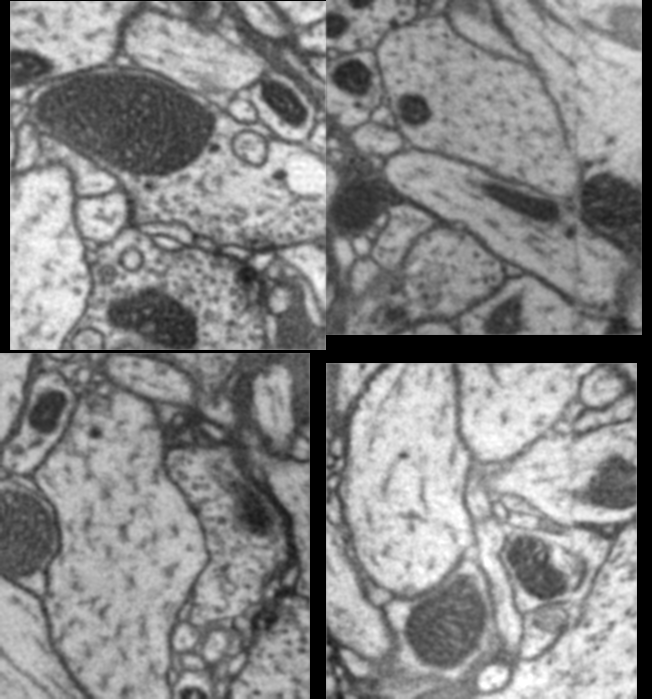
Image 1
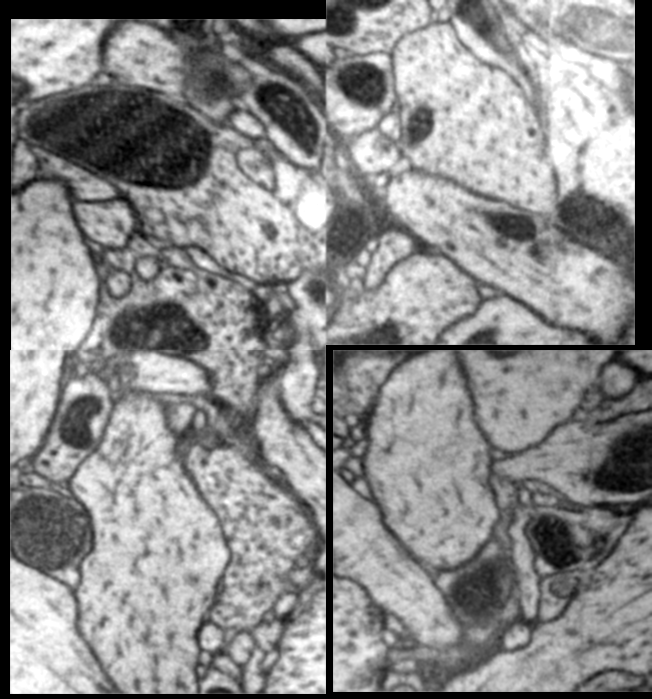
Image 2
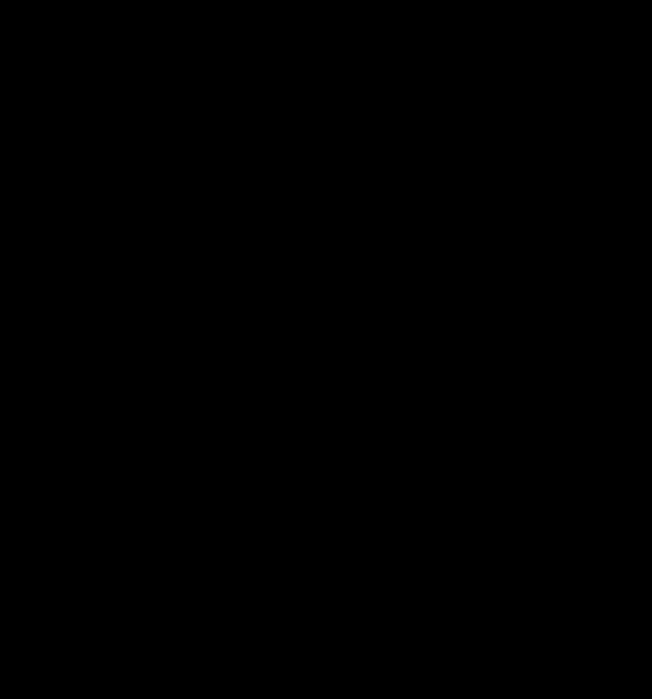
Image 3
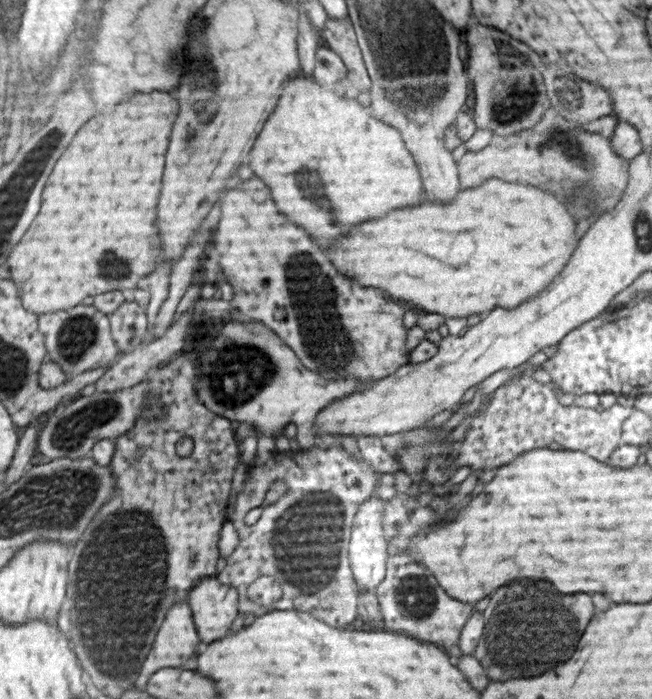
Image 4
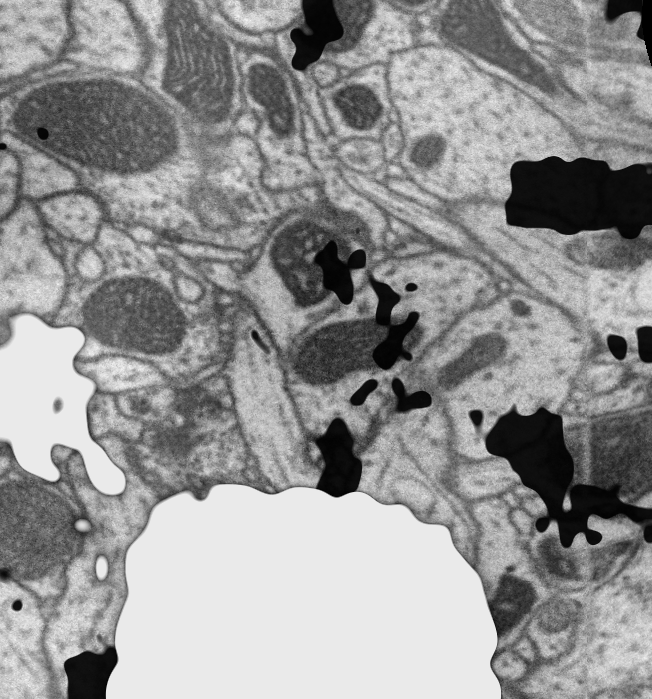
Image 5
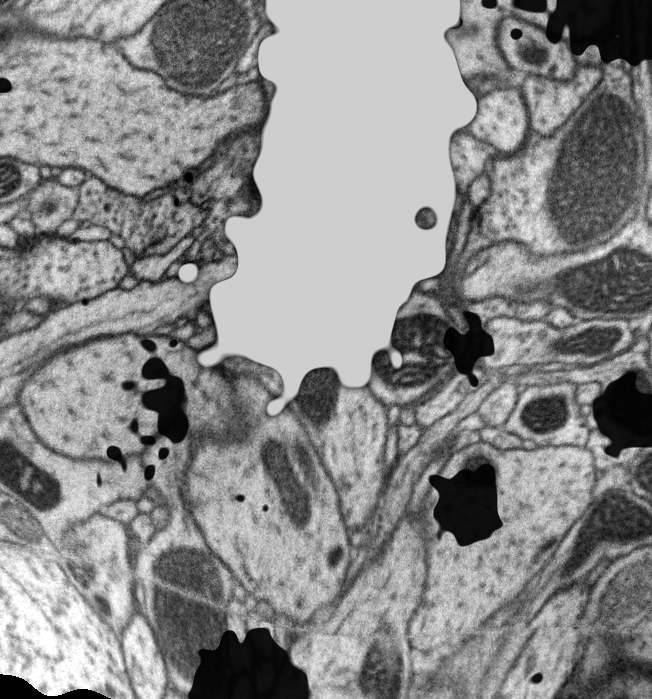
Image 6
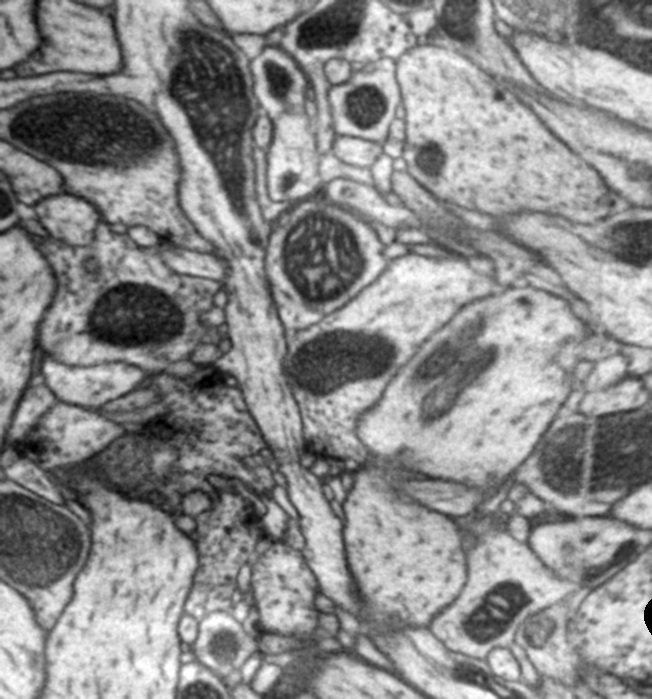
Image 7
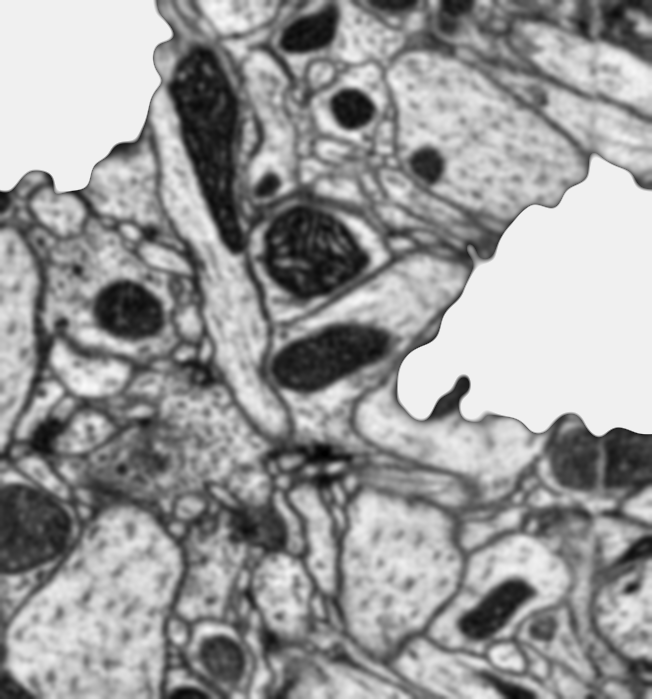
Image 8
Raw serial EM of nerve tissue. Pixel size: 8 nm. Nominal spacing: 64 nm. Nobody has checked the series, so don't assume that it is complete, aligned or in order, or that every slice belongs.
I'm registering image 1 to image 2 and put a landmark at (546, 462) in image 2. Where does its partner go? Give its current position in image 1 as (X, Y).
(523, 477)

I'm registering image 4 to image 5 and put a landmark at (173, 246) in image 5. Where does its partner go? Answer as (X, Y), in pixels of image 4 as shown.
(236, 511)

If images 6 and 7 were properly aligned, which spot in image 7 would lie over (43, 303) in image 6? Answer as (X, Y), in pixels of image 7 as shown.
(330, 621)

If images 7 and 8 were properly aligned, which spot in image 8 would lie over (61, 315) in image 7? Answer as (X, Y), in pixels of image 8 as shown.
(63, 307)

